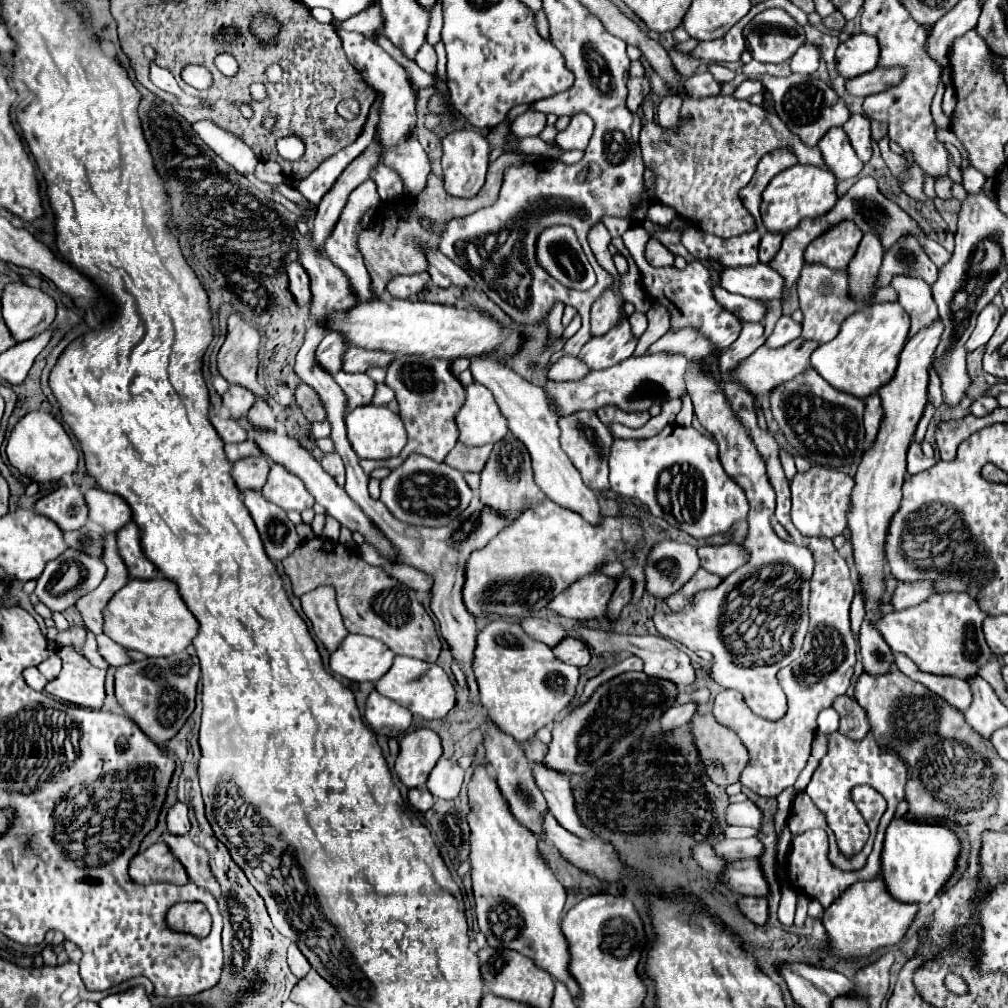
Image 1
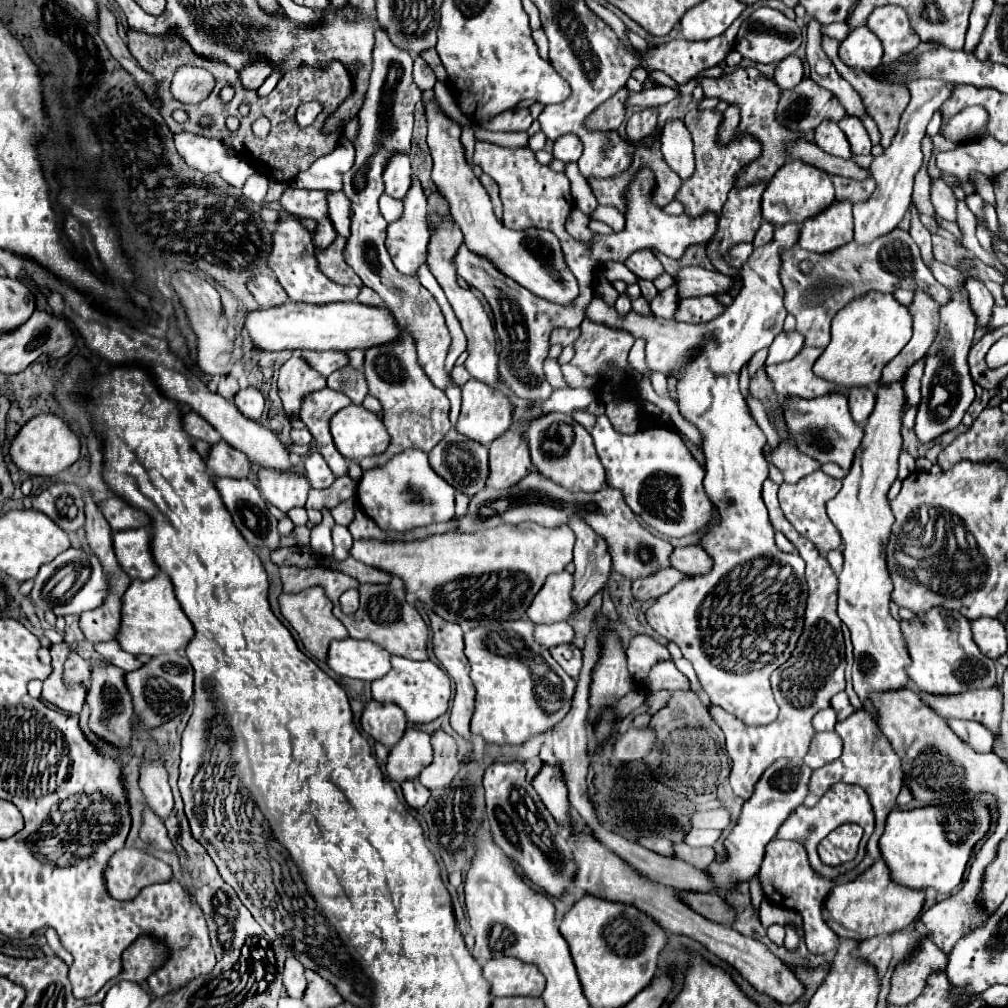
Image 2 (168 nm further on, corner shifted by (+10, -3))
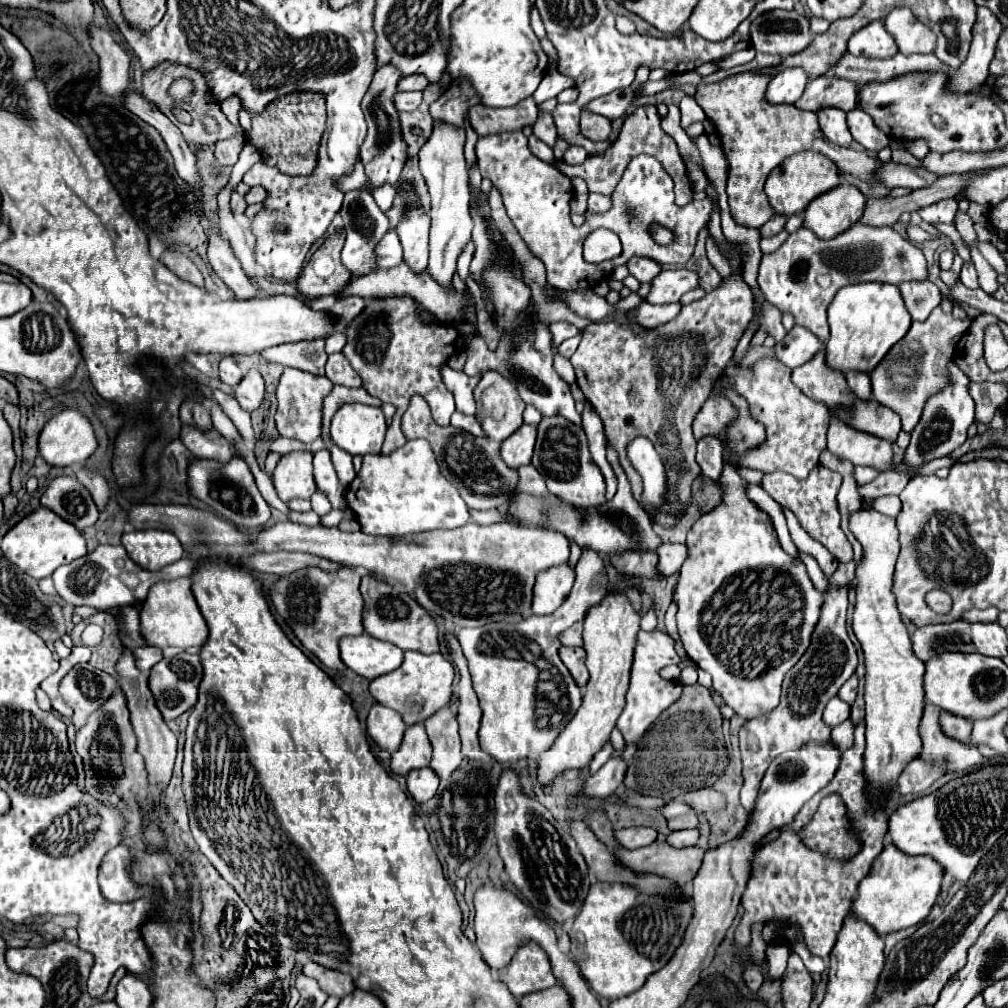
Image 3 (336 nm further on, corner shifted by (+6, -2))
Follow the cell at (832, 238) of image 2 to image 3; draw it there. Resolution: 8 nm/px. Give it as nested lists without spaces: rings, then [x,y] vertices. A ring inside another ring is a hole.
[[[839,184],[833,192],[817,196],[803,212],[805,228],[817,232],[819,238],[833,238],[859,222],[865,208],[865,196],[851,184]]]

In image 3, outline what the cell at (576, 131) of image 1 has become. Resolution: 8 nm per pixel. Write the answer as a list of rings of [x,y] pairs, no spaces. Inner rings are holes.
[[[569,146],[569,150],[567,150],[565,156],[563,156],[563,160],[565,160],[567,164],[583,164],[585,158],[587,158],[587,152],[585,152],[585,148],[581,148],[581,146]]]

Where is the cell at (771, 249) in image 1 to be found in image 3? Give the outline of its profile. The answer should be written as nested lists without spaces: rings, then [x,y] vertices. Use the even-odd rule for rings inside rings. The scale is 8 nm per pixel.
[[[775,214],[759,232],[761,232],[761,236],[763,238],[769,238],[769,236],[775,236],[775,234],[779,234],[783,228],[785,228],[785,220],[787,220],[787,216],[781,216],[781,214]]]

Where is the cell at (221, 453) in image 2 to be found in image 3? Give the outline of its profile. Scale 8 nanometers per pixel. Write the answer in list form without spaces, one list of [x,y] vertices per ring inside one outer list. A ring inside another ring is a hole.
[[[187,424],[181,426],[181,442],[191,450],[195,458],[209,458],[219,462],[229,462],[233,456],[231,444],[215,430],[201,432],[199,428],[189,428]]]

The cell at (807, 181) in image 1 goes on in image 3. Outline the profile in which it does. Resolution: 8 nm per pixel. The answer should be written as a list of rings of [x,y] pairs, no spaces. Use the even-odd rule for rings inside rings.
[[[799,152],[789,158],[785,158],[767,178],[765,182],[765,192],[769,196],[769,202],[777,214],[791,216],[791,214],[803,214],[805,208],[813,198],[819,194],[835,188],[841,184],[839,178],[839,168],[833,160],[819,152]]]

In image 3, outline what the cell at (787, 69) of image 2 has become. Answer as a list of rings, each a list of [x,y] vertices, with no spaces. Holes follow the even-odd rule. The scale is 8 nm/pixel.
[[[789,68],[779,72],[765,92],[765,100],[769,104],[795,104],[805,90],[807,74],[801,68]]]

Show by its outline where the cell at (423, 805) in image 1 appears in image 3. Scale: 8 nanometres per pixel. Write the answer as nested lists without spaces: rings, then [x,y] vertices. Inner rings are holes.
[[[429,766],[417,768],[407,774],[407,790],[419,804],[433,798],[437,788],[439,788],[439,776]]]

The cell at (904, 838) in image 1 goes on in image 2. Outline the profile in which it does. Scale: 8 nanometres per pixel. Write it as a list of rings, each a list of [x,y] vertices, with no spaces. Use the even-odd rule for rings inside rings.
[[[965,801],[961,805],[921,807],[911,811],[895,809],[889,813],[879,849],[891,877],[897,885],[909,889],[935,889],[949,895],[961,883],[971,849],[989,829],[989,809],[983,801]]]

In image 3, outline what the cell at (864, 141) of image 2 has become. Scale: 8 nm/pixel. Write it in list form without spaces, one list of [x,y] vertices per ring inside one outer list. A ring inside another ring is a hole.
[[[861,108],[847,112],[847,126],[849,126],[853,138],[869,152],[879,152],[881,148],[885,148],[889,144],[889,136],[885,136],[885,132],[881,132],[873,124],[871,116],[861,112]]]

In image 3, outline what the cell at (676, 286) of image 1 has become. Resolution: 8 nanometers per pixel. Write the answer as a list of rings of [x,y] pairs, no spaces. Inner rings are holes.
[[[589,194],[589,210],[591,212],[605,212],[611,208],[611,198],[601,194]]]

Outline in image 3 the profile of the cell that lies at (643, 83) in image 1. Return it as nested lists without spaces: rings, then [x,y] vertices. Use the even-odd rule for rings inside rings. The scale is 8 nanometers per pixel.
[[[581,112],[579,128],[585,138],[589,138],[593,142],[601,142],[601,140],[607,140],[607,136],[611,132],[611,120],[607,120],[605,116],[591,114],[591,112]]]

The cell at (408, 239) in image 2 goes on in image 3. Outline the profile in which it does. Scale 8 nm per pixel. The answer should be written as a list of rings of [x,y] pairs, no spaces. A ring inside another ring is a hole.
[[[395,230],[387,232],[379,240],[375,252],[377,252],[377,268],[393,268],[393,266],[397,266],[403,260],[403,248],[401,248],[401,242],[397,238],[397,232]]]

